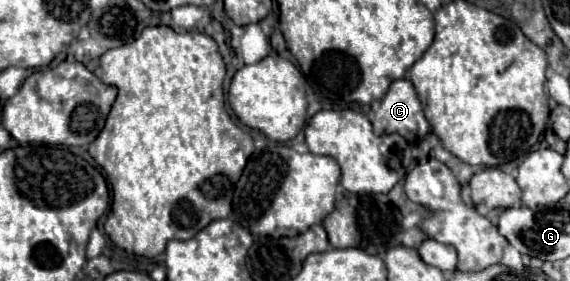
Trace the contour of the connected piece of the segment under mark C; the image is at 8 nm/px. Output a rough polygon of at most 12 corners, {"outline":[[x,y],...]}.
{"outline":[[408,79],[371,104],[377,135],[416,143],[430,133]]}

